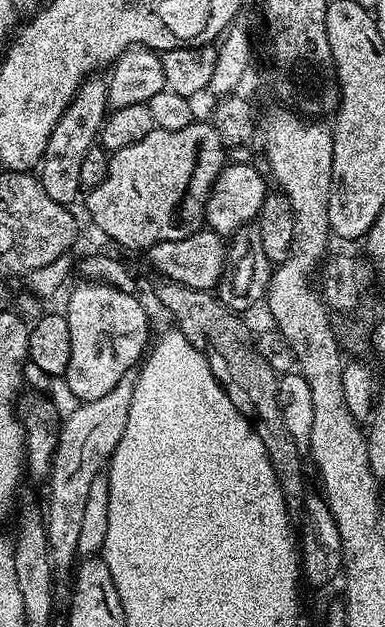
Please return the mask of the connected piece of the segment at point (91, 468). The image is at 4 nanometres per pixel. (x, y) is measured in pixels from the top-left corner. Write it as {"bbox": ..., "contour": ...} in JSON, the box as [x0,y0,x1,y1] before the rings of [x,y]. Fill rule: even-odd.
{"bbox":[45,372,136,589],"contour":[[[126,372],[99,400],[79,402],[71,413],[66,413],[61,427],[58,429],[59,441],[55,447],[55,457],[51,459],[51,470],[47,492],[51,501],[45,507],[45,523],[47,525],[47,550],[53,565],[53,584],[56,589],[68,587],[69,577],[77,564],[79,551],[77,541],[81,531],[85,498],[93,478],[97,478],[106,469],[111,456],[117,450],[117,442],[121,442],[121,434],[125,434],[125,422],[129,422],[129,406],[133,406],[133,390],[136,373]]]}

